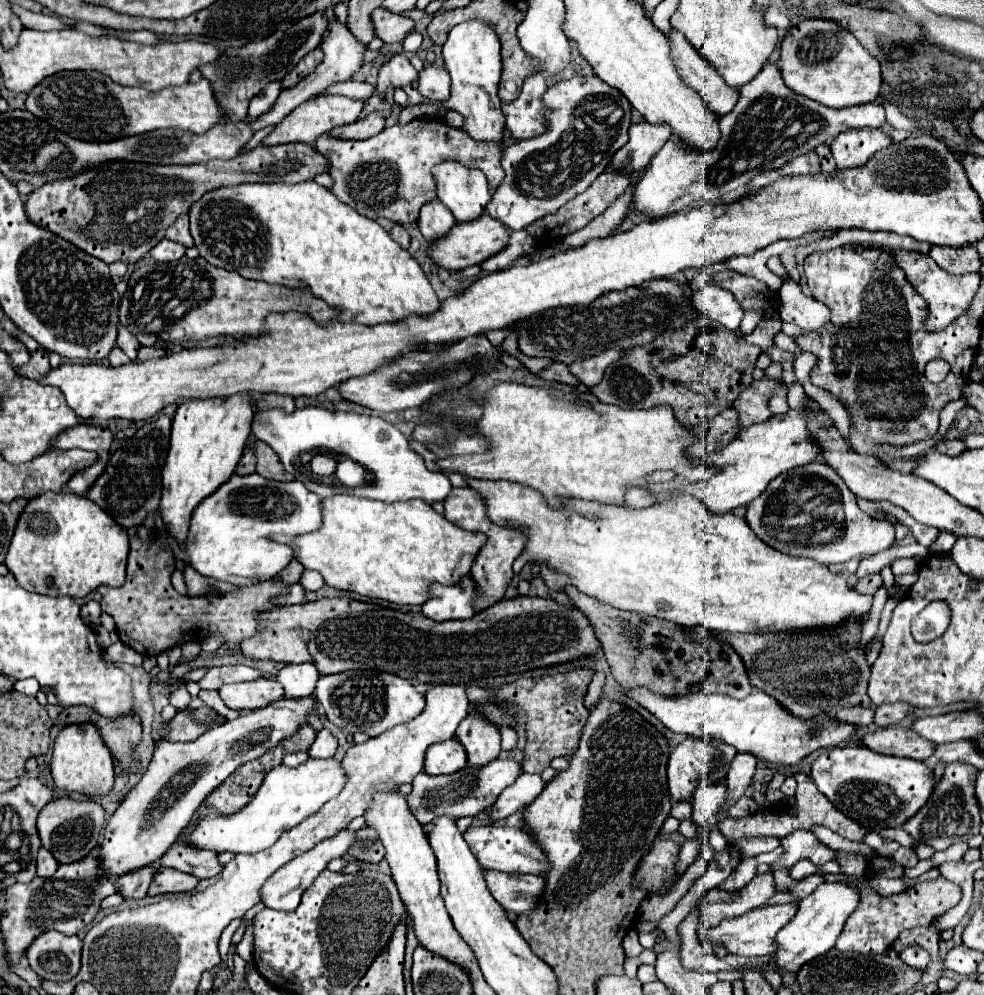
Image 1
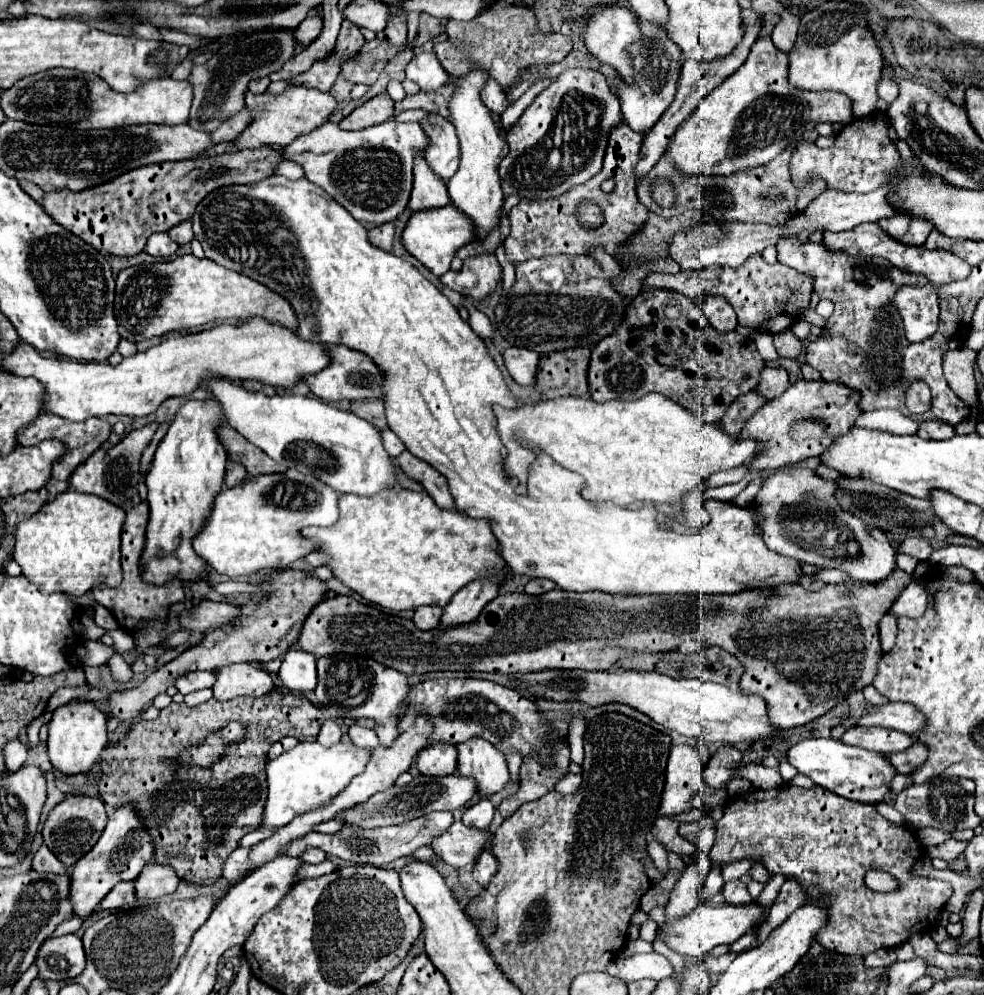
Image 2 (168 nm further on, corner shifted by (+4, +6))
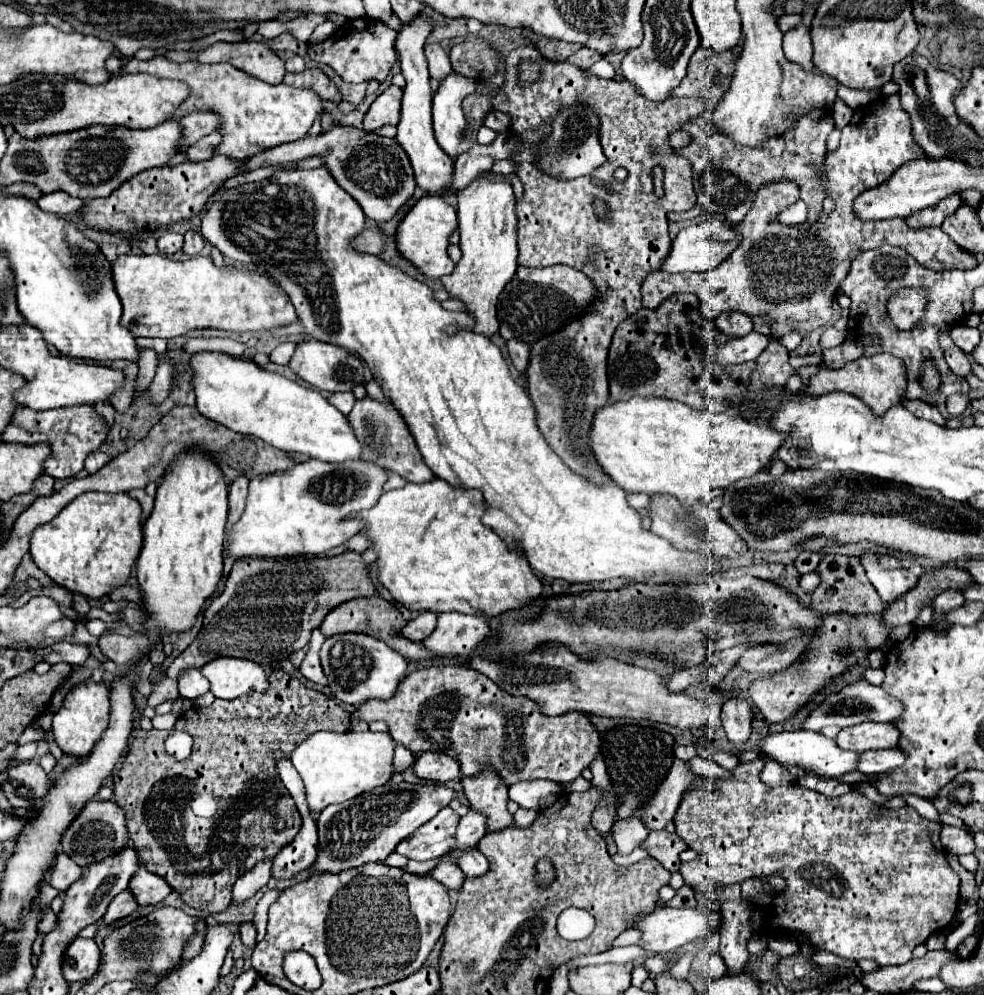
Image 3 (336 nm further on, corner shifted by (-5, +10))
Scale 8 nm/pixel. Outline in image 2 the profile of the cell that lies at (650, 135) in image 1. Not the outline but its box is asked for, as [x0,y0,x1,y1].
[619,20,681,134]

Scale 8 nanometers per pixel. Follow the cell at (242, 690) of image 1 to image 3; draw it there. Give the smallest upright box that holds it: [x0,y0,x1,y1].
[200,658,268,700]

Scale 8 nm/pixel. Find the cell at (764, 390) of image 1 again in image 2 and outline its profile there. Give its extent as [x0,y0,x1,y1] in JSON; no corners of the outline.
[755,366,789,400]

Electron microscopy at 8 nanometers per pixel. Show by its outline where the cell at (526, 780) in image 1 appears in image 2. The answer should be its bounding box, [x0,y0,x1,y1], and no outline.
[463,798,495,828]

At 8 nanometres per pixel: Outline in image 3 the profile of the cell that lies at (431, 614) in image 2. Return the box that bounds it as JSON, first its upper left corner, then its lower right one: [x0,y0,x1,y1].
[402,612,436,642]

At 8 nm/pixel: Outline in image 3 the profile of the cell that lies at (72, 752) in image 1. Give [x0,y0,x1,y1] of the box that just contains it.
[52,682,110,758]

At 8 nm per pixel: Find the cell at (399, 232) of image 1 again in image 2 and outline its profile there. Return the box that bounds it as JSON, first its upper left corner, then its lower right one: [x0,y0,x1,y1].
[369,222,395,250]

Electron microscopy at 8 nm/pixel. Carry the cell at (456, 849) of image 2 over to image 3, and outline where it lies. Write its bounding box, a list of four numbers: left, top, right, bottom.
[396,808,460,860]

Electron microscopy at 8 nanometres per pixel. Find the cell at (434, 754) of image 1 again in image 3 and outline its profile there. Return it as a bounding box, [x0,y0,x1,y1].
[414,752,460,784]

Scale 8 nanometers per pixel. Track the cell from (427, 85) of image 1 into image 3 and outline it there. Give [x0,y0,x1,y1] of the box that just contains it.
[426,44,454,80]

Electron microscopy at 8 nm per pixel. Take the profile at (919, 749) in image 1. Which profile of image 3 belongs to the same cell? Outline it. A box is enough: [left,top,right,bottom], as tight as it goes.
[836,724,898,752]

